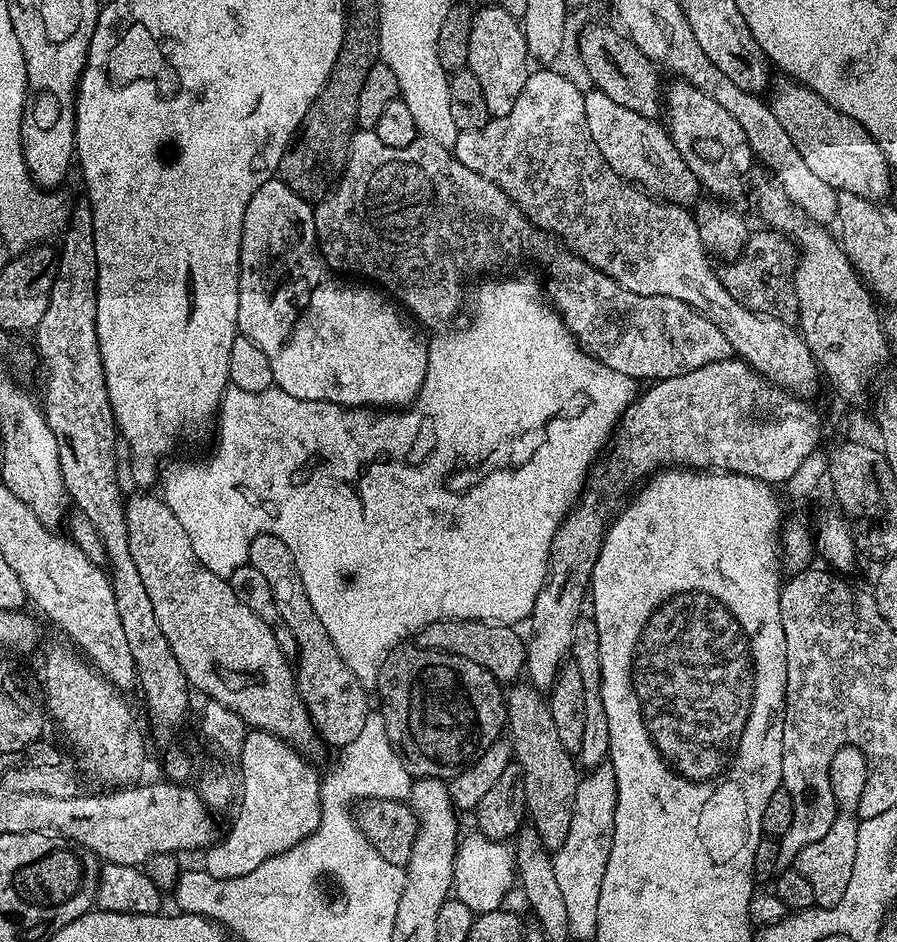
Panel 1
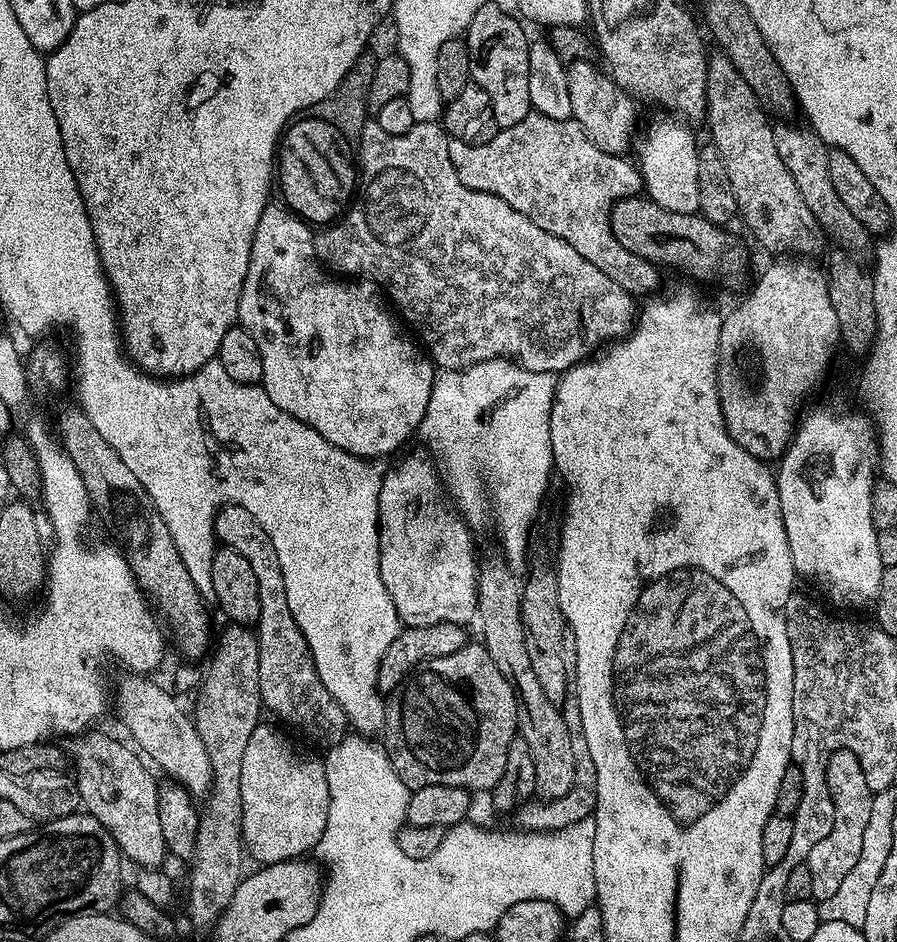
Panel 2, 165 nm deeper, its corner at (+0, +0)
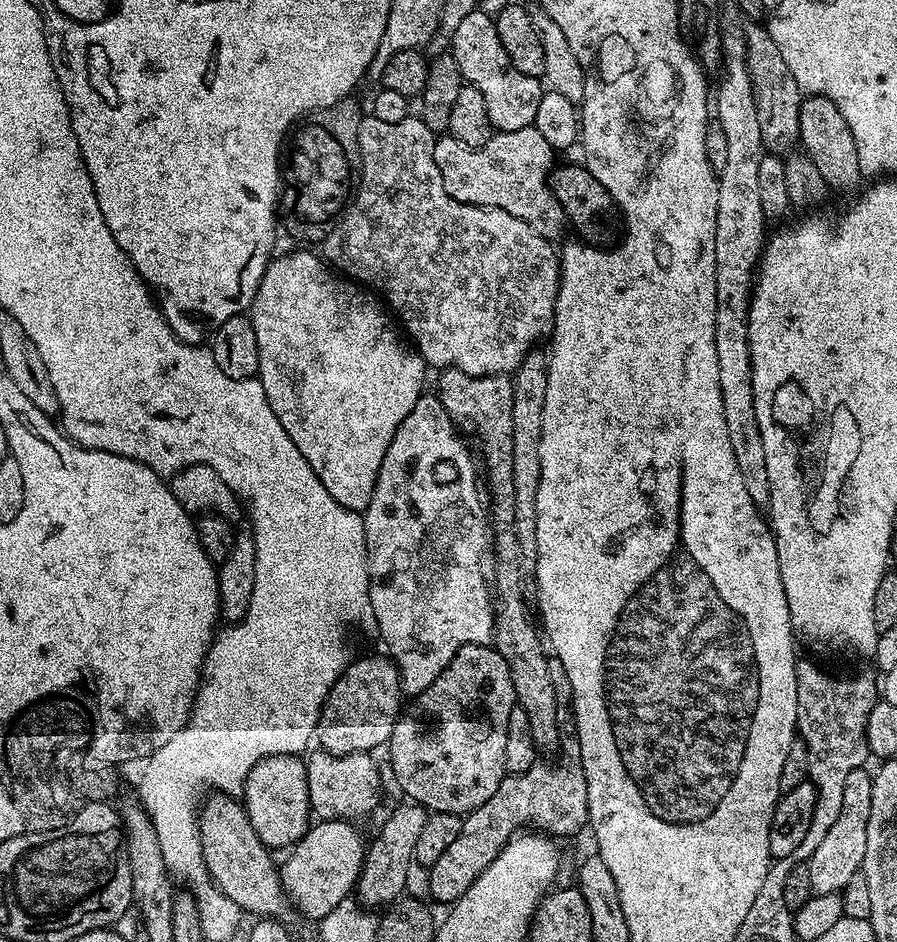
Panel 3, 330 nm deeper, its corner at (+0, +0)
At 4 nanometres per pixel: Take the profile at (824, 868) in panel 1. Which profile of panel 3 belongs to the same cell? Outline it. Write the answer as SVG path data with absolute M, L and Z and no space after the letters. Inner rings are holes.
M864 768L846 774L846 786L842 786L842 806L834 826L826 834L818 850L806 861L810 870L810 886L818 895L843 893L850 878L861 875L866 858L866 825L870 823L870 794L872 776Z

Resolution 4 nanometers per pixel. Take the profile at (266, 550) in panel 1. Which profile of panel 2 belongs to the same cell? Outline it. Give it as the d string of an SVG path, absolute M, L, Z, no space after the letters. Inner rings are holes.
M226 504L216 514L216 539L223 547L238 550L250 566L254 566L254 578L258 578L258 602L260 616L254 625L258 642L259 681L261 702L268 712L309 736L316 744L331 746L342 742L350 725L342 706L322 686L316 673L316 663L308 649L306 638L290 614L286 602L286 582L282 582L282 566L278 566L278 554L274 554L272 533L250 510L237 504Z

